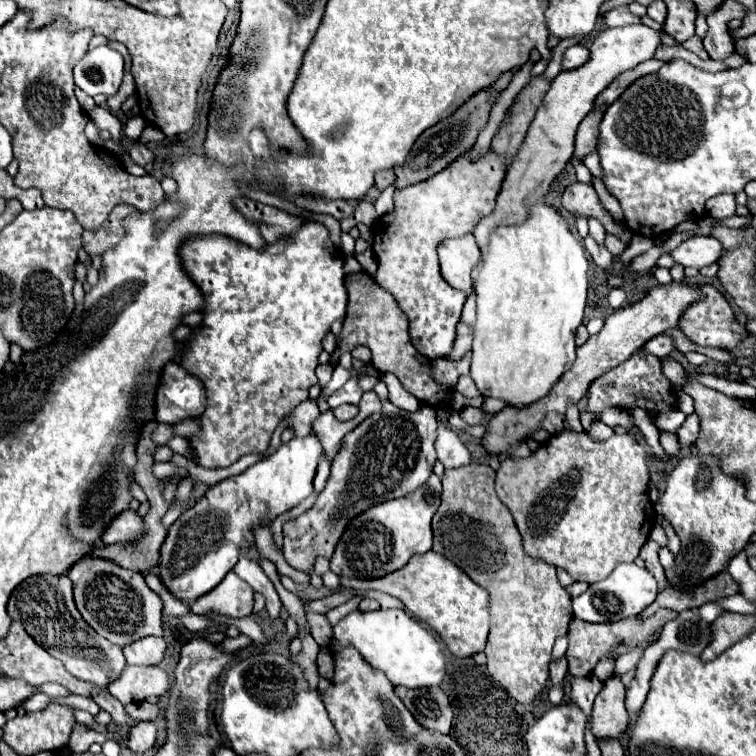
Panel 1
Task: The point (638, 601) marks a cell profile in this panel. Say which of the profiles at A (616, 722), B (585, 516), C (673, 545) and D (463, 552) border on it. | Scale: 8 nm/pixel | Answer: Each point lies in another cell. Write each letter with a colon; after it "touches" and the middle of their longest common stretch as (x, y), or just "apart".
A: apart
B: touches (612, 571)
C: apart
D: touches (571, 607)

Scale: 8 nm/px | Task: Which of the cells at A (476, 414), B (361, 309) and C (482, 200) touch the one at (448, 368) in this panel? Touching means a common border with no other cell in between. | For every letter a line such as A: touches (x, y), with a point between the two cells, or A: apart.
A: apart
B: touches (438, 380)
C: touches (440, 357)

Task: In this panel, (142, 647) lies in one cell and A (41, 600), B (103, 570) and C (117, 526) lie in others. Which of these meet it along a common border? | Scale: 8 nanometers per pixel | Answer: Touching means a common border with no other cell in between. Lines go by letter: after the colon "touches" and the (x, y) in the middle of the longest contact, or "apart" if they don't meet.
A: touches (123, 654)
B: touches (142, 638)
C: apart

